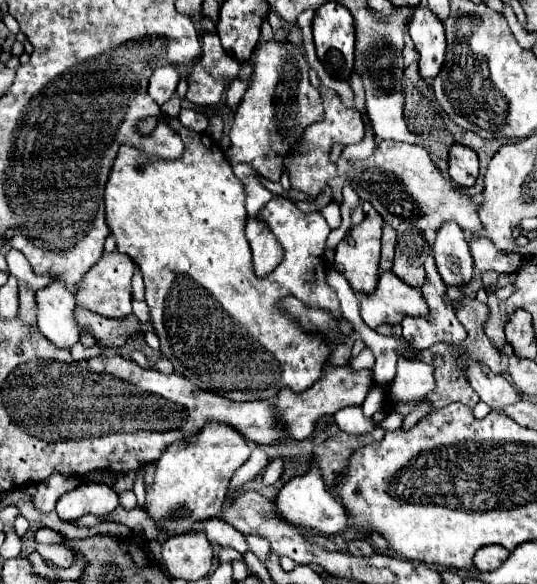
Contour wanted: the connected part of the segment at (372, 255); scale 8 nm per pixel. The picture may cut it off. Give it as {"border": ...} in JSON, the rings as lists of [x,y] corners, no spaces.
{"border":[[[369,201],[361,203],[365,219],[363,223],[355,225],[345,239],[337,245],[335,249],[335,269],[351,283],[351,289],[357,293],[373,293],[377,287],[377,279],[379,279],[379,239],[381,239],[381,227],[383,227],[383,219],[381,215],[373,209],[373,205]]]}

